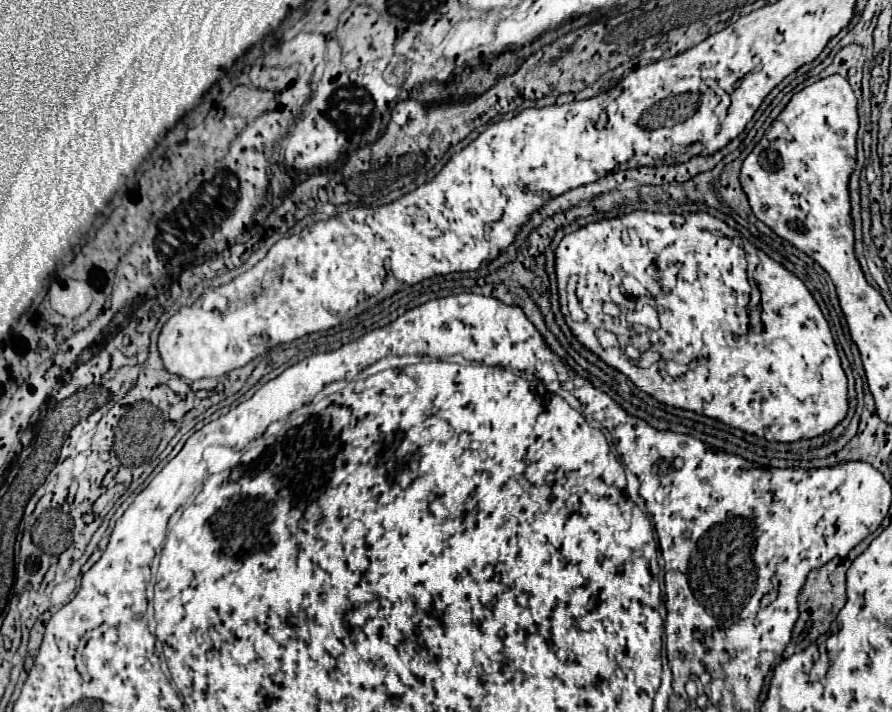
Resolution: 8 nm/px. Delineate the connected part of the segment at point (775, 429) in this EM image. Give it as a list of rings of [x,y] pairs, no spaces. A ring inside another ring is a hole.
[[[634,211],[624,217],[604,219],[600,223],[586,225],[576,233],[566,235],[560,247],[556,249],[556,271],[560,271],[558,267],[564,267],[564,275],[578,277],[576,295],[578,295],[580,305],[586,311],[602,309],[602,303],[610,301],[610,287],[620,285],[624,275],[636,277],[638,281],[642,281],[644,287],[648,287],[648,293],[654,295],[656,309],[666,313],[664,319],[680,327],[678,329],[680,335],[676,335],[676,327],[674,327],[674,359],[684,361],[684,363],[692,359],[704,363],[704,357],[708,351],[708,361],[704,365],[700,363],[696,369],[690,369],[676,379],[670,377],[664,368],[656,371],[655,365],[648,369],[636,367],[636,361],[628,359],[620,351],[618,369],[626,373],[642,391],[650,393],[658,401],[672,405],[672,407],[690,409],[706,417],[720,419],[736,429],[754,433],[768,441],[790,443],[790,441],[800,441],[800,439],[822,435],[834,429],[846,417],[846,411],[848,411],[846,375],[840,365],[840,357],[836,353],[830,327],[820,307],[816,305],[814,297],[806,289],[806,285],[778,263],[778,279],[784,279],[784,283],[778,281],[778,297],[774,295],[772,299],[768,299],[764,331],[758,335],[748,333],[750,283],[746,275],[746,257],[744,257],[746,245],[750,245],[746,239],[742,239],[724,221],[708,213],[694,213],[688,217],[682,217],[682,215]],[[668,263],[680,263],[680,271],[678,271],[676,287],[670,293],[664,293],[658,287],[658,283],[652,281],[646,269],[652,265],[666,267]]]

